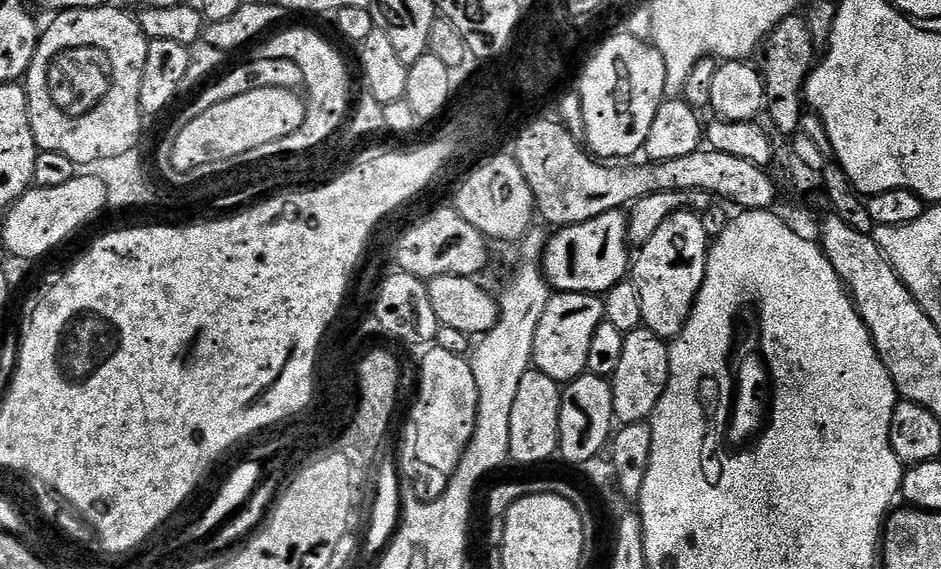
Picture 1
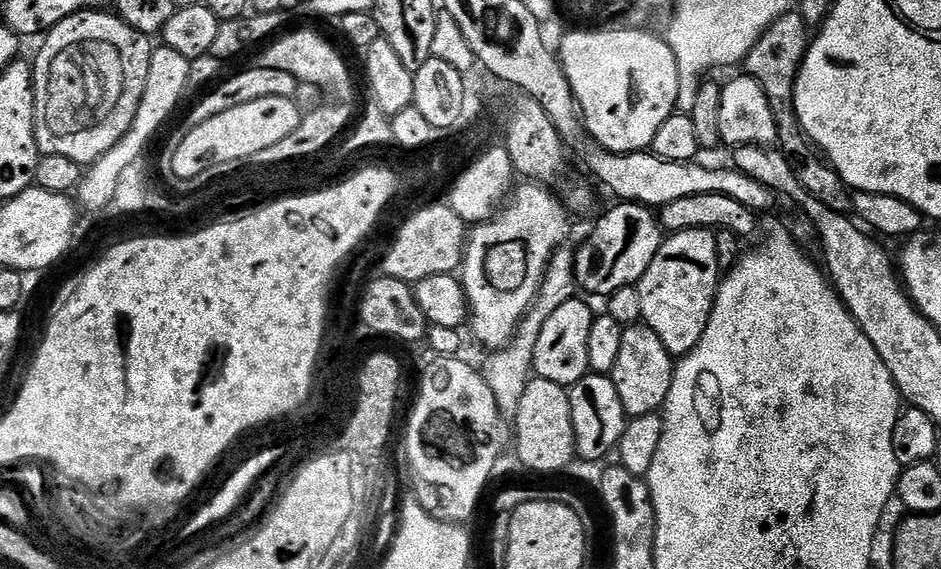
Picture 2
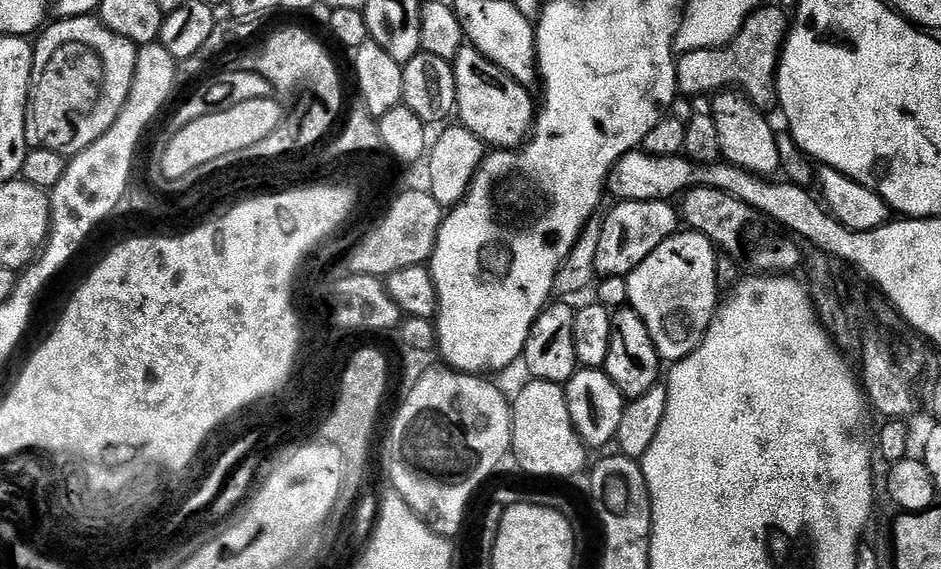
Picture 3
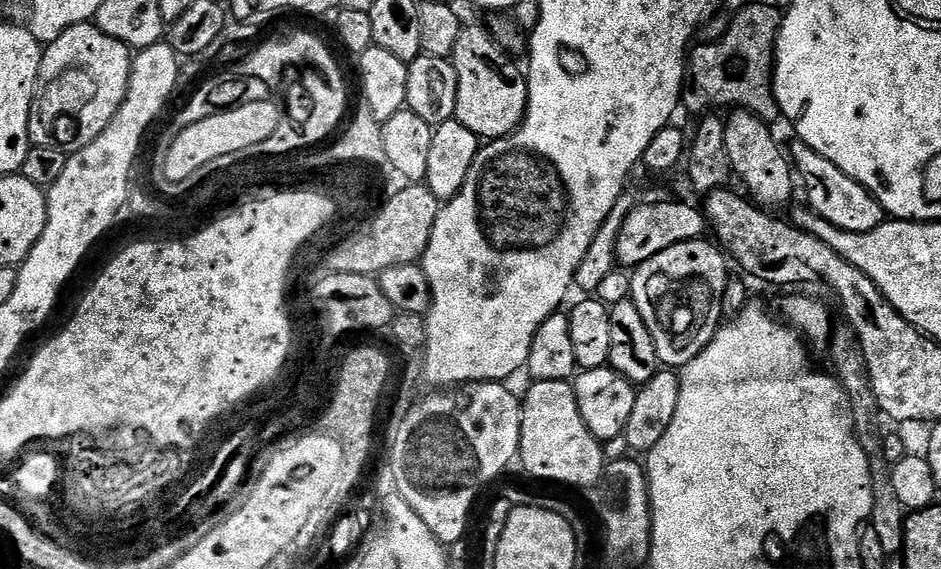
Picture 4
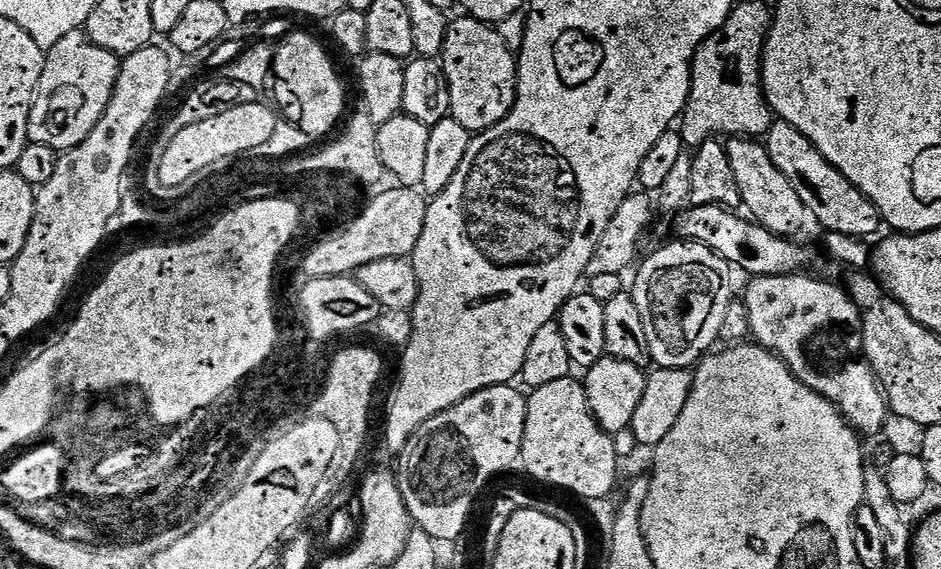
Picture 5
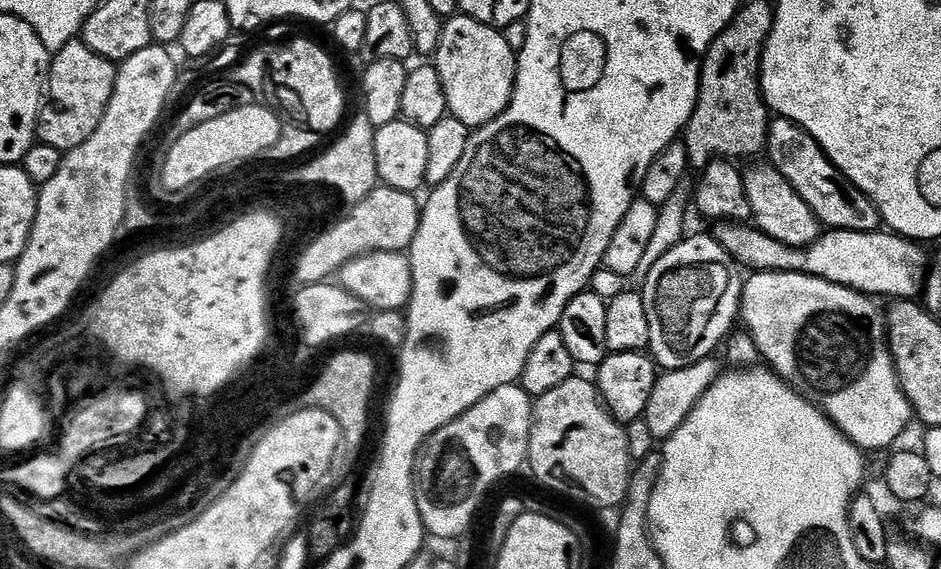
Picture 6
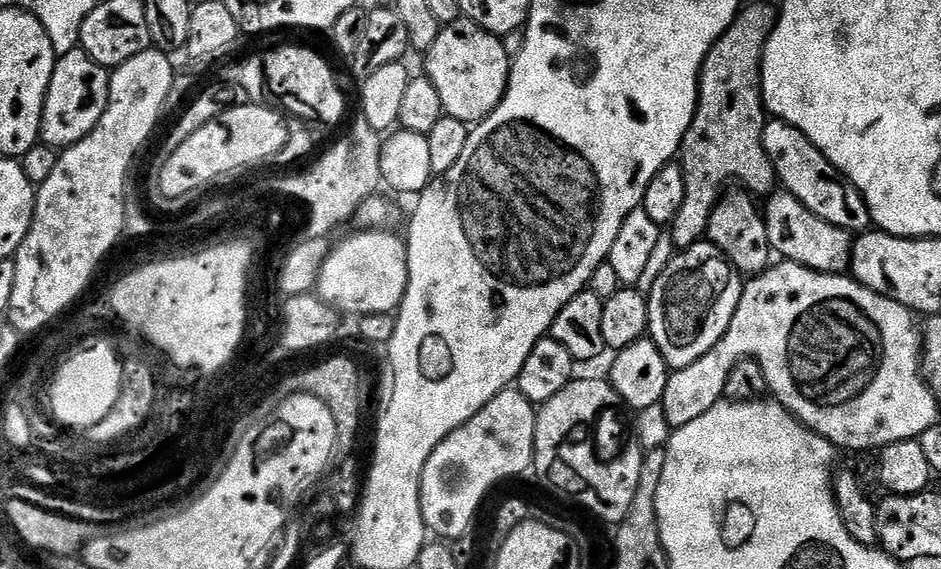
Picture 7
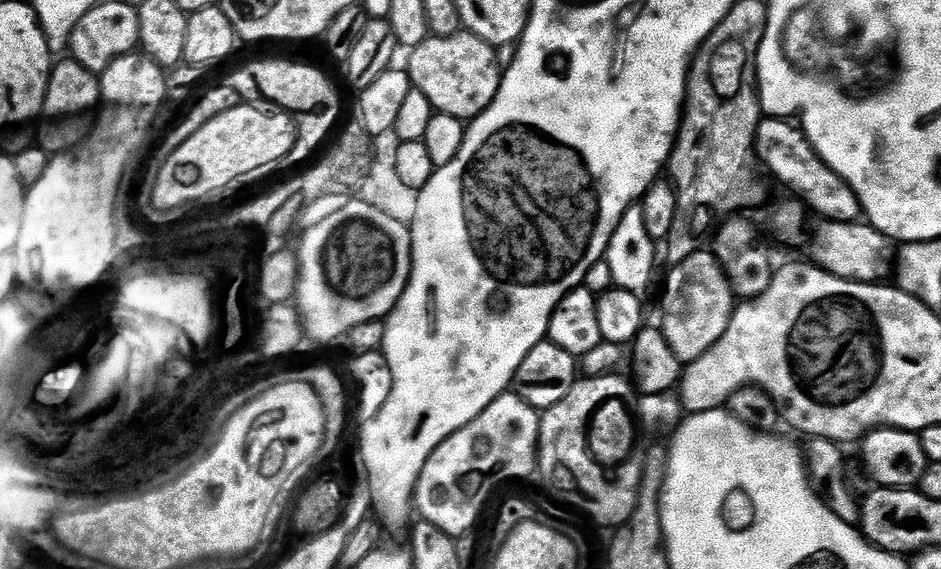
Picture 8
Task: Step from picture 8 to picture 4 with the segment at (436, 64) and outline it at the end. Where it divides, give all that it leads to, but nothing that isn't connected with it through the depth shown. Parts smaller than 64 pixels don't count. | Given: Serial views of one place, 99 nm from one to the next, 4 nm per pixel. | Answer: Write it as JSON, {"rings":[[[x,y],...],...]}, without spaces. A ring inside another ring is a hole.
{"rings":[[[472,24],[461,27],[450,57],[458,78],[455,119],[485,141],[510,136],[524,121],[528,110],[528,81],[525,73],[505,52],[487,27]]]}

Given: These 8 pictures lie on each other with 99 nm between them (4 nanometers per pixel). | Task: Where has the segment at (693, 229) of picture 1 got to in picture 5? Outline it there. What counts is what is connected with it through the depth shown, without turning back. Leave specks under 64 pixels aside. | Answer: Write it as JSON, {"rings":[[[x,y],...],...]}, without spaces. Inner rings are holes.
{"rings":[[[675,242],[657,250],[653,256],[645,255],[639,265],[636,285],[631,285],[630,294],[642,314],[642,322],[654,335],[652,359],[662,368],[687,368],[699,365],[705,356],[713,351],[712,343],[720,336],[728,320],[728,307],[732,304],[733,265],[727,264],[717,252],[711,252],[705,244]]]}

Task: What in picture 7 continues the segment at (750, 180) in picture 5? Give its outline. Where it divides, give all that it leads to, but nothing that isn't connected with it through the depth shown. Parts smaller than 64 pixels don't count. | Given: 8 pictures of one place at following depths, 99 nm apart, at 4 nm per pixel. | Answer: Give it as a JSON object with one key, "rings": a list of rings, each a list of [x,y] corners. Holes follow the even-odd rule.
{"rings":[[[787,190],[773,191],[767,197],[766,203],[763,205],[762,215],[766,222],[770,246],[777,257],[792,260],[816,272],[844,274],[849,271],[852,262],[853,233],[818,218],[797,196],[793,196]]]}

